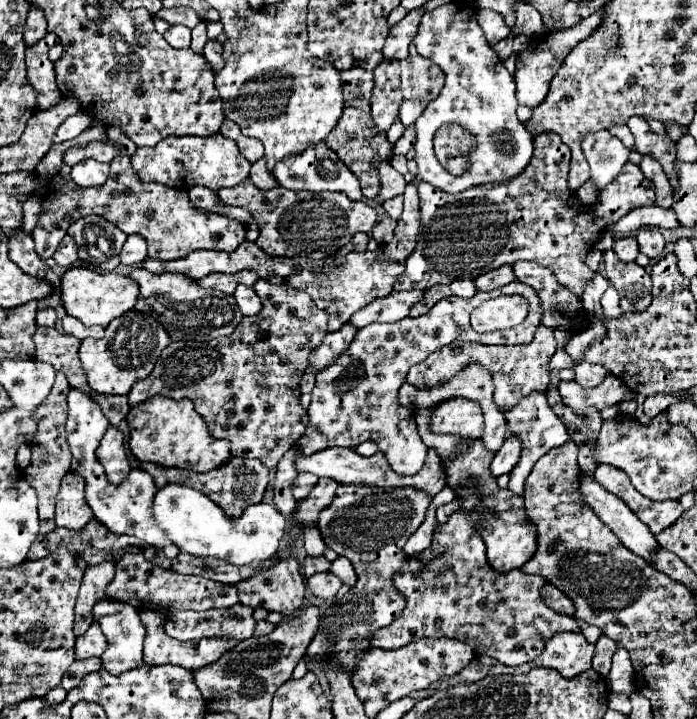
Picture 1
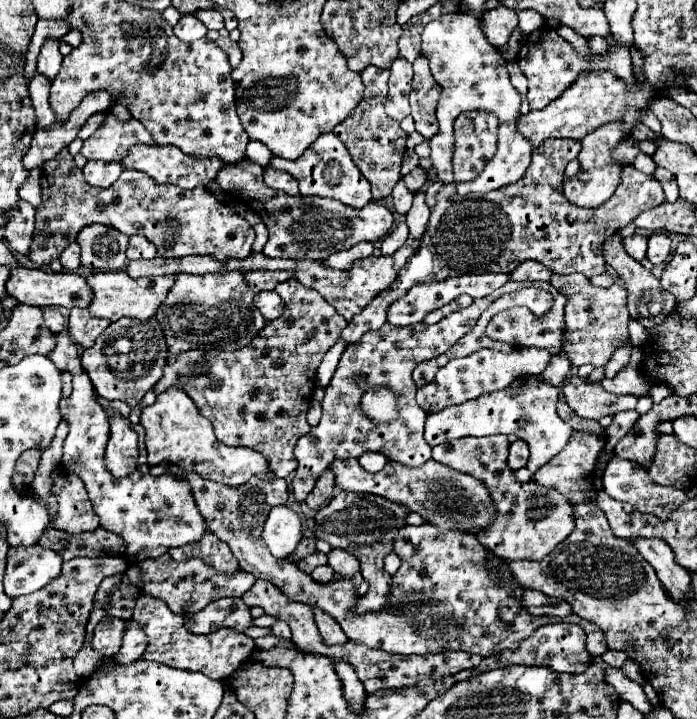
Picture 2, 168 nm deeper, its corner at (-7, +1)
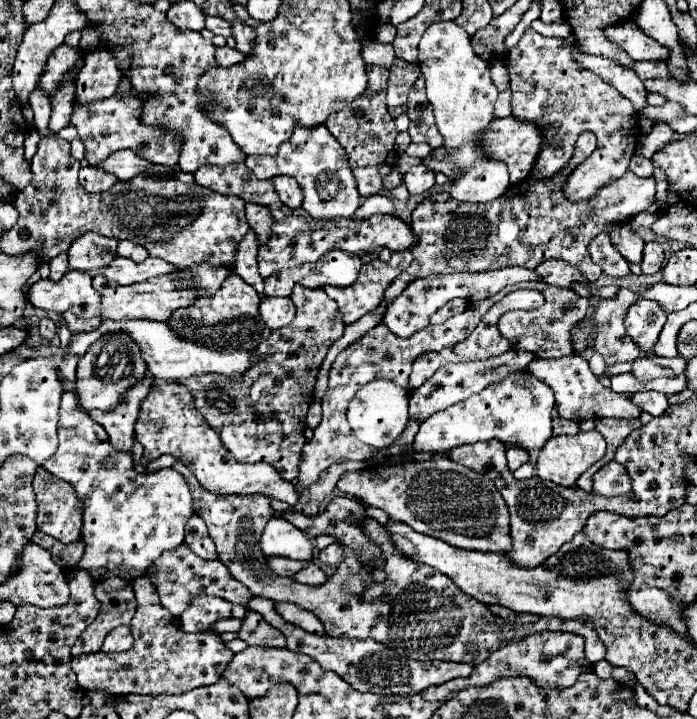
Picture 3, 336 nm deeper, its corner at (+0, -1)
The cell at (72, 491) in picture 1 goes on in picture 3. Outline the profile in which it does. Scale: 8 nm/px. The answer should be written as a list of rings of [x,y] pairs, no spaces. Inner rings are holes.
[[[39,466],[33,478],[33,490],[37,498],[37,530],[61,540],[63,544],[77,542],[81,538],[83,526],[83,502],[79,500],[73,486],[61,478],[53,478],[53,474]]]

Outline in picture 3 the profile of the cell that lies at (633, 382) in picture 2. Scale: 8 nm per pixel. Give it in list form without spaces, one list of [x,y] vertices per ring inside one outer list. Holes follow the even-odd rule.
[[[633,392],[627,398],[637,404],[641,410],[649,412],[651,416],[661,416],[667,410],[667,396],[661,392]]]

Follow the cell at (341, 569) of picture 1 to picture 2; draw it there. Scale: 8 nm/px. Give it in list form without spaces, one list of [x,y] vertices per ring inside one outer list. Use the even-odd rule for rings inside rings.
[[[332,548],[332,552],[328,554],[328,564],[334,568],[338,576],[344,576],[344,578],[354,578],[360,568],[358,560],[342,548]]]

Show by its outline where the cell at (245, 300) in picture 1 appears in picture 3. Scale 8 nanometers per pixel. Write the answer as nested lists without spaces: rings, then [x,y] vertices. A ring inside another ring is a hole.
[[[261,298],[259,314],[265,320],[265,324],[275,330],[281,326],[287,326],[293,320],[295,306],[291,298]]]

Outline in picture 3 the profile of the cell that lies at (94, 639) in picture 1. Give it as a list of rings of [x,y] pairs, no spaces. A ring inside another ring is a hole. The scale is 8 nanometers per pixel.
[[[117,626],[105,636],[101,652],[123,652],[129,650],[129,646],[133,646],[133,636],[129,626]]]

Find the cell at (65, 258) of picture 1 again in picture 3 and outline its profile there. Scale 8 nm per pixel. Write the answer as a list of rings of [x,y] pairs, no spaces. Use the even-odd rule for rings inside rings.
[[[61,252],[59,256],[51,258],[49,266],[51,266],[51,278],[53,278],[53,280],[59,280],[59,278],[67,272],[67,266],[69,266],[69,262],[67,262],[67,252]]]

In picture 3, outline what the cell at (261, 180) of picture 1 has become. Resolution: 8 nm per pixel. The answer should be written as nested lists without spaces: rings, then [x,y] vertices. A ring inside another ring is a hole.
[[[275,176],[271,178],[281,202],[285,202],[289,208],[299,208],[301,206],[301,186],[297,186],[297,180],[289,178],[289,176]]]

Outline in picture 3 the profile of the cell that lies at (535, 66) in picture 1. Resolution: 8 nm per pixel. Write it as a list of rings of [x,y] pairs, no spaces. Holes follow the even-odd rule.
[[[527,28],[519,44],[507,54],[505,64],[513,90],[513,116],[545,126],[545,142],[541,144],[533,166],[535,178],[545,178],[561,170],[573,154],[577,136],[585,130],[591,130],[597,136],[599,164],[619,164],[619,178],[627,172],[629,160],[635,154],[635,142],[641,134],[637,130],[639,114],[617,88],[577,66],[571,58],[569,42],[545,38]],[[553,138],[561,142],[551,142]]]

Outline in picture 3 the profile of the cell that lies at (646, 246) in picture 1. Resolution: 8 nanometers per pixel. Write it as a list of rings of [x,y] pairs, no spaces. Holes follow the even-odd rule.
[[[647,242],[643,250],[641,270],[643,274],[655,274],[663,266],[663,246],[659,242]]]

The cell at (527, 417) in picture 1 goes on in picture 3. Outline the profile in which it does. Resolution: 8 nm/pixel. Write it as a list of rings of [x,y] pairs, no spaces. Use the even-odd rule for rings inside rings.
[[[529,372],[511,374],[509,378],[505,378],[505,382],[499,382],[497,386],[487,386],[485,390],[481,390],[481,394],[475,394],[465,402],[457,402],[421,422],[413,448],[417,452],[445,452],[453,446],[495,438],[505,444],[515,444],[529,454],[541,452],[547,440],[553,436],[553,406],[555,398],[549,386],[533,378],[533,374]]]

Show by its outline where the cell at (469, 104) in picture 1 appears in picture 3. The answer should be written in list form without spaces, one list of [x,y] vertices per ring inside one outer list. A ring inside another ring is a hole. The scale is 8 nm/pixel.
[[[453,20],[435,22],[425,30],[419,42],[417,62],[421,64],[427,82],[427,98],[443,136],[443,146],[435,148],[431,156],[439,162],[451,160],[459,168],[459,176],[449,184],[451,198],[465,202],[491,202],[499,198],[509,188],[509,170],[505,162],[489,158],[479,140],[487,124],[495,120],[495,100],[499,96],[489,74],[489,62],[473,52],[471,36]]]

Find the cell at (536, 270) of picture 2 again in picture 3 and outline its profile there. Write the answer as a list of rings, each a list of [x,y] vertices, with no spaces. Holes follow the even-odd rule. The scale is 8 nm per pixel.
[[[545,260],[535,268],[535,272],[537,272],[537,276],[543,278],[543,282],[547,282],[551,286],[559,286],[559,288],[569,288],[569,282],[573,282],[573,280],[585,284],[579,270],[561,260]]]

